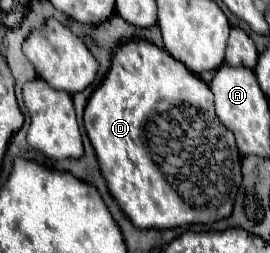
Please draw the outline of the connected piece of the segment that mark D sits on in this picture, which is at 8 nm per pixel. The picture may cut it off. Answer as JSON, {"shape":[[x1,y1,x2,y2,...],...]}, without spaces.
{"shape":[[128,39,126,43,116,47,116,53,112,55,112,61,110,61,110,69,106,73,106,79,88,99,88,105,84,109,84,127,86,127,86,133,92,141,94,151,98,155,100,171,102,171,102,177,106,179,106,185,108,185,112,197,118,201,122,211,128,215,128,219,136,227,140,227,140,229,152,229,152,227,154,229,172,229,172,227,196,225,196,223,216,223,216,221,220,221,232,213,234,197,236,197,236,191,240,185,240,161,242,161,238,147,236,147,236,141,234,141,234,135,230,133,230,129,226,129,218,121,218,115,214,113,212,93,210,93,208,85,204,81,200,81,194,73,190,73,180,61,170,57,170,53,156,47,154,43,150,43,146,39,140,39,140,41]]}

